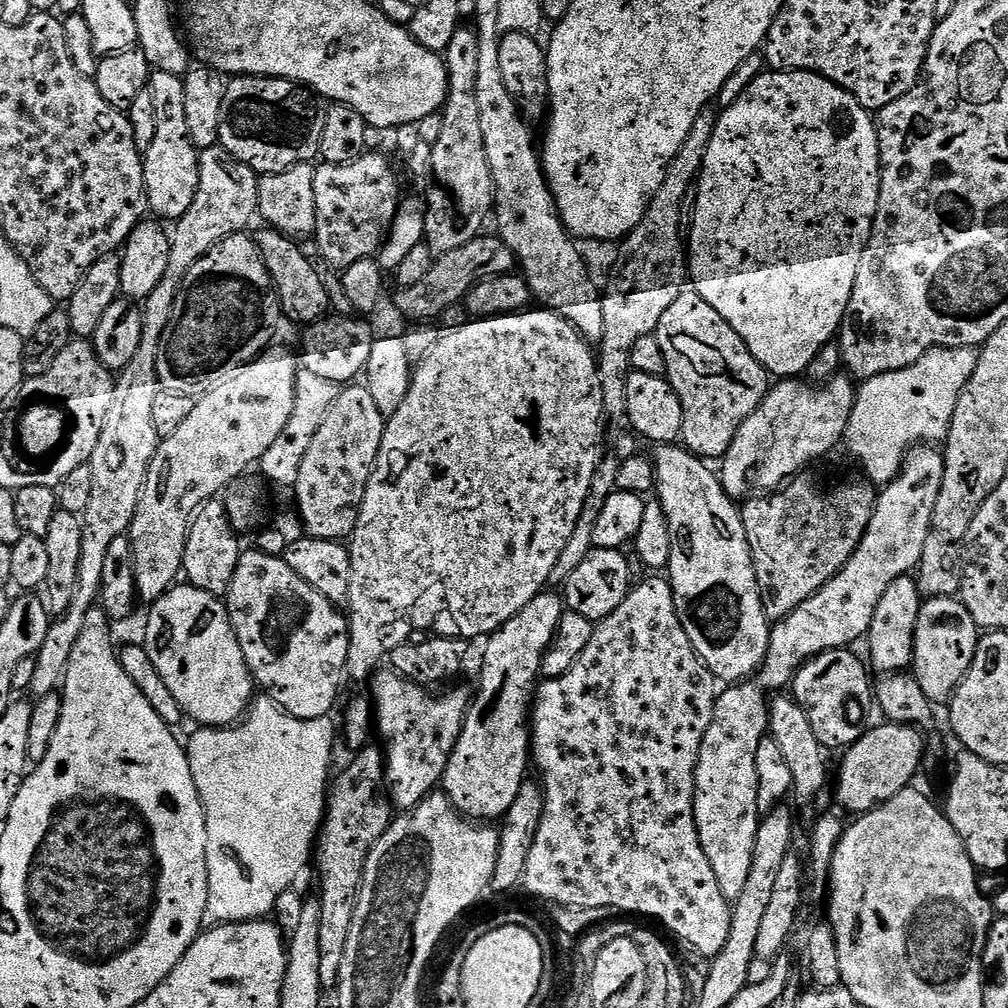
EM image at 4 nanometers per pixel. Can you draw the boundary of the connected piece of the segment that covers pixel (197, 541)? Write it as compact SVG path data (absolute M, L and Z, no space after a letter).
M209 502L203 505L195 513L190 525L186 550L184 551L183 571L186 573L187 583L206 590L211 596L227 597L242 555L242 547L240 548L238 537L240 536L229 520L223 503Z

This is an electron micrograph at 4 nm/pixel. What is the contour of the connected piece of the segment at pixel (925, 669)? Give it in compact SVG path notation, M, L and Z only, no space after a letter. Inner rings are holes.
M935 596L925 599L920 606L915 630L915 658L912 674L923 693L933 704L947 703L972 668L979 655L981 631L969 610L957 597Z

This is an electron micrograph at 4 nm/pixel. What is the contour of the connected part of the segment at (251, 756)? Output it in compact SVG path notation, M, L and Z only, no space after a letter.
M257 699L254 707L245 715L244 719L235 726L227 728L197 727L192 741L187 741L186 751L190 770L194 774L194 782L198 786L200 801L204 804L204 817L208 841L206 842L206 858L208 859L208 907L216 912L217 921L243 924L247 920L263 920L276 908L280 895L299 878L308 864L308 859L313 859L314 845L318 840L318 833L324 822L324 809L326 797L330 791L330 776L328 771L332 768L332 747L338 740L338 724L332 721L331 715L323 716L317 720L299 720L286 711L273 705L271 699Z

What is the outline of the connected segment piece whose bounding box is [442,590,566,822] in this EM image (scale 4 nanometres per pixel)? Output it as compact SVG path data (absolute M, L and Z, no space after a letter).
M545 590L535 596L529 604L512 620L506 621L497 632L491 633L488 644L488 657L484 660L484 673L480 680L488 692L493 692L485 706L484 720L469 719L460 734L460 741L452 751L448 760L448 768L444 771L442 781L443 795L448 797L452 807L461 816L473 822L496 822L508 815L508 811L518 798L519 791L526 782L524 776L530 768L530 705L534 700L534 689L542 672L544 653L552 647L552 640L556 636L556 628L560 619L564 617L566 604L551 590Z

